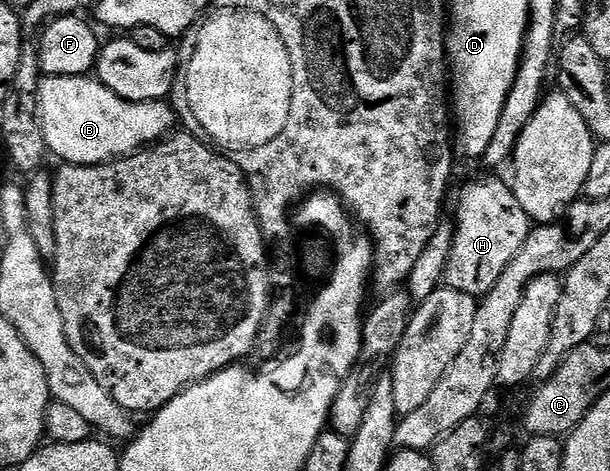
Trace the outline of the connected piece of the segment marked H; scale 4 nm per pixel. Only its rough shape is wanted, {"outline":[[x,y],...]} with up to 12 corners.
{"outline":[[511,186],[460,191],[444,283],[483,297],[532,231]]}

